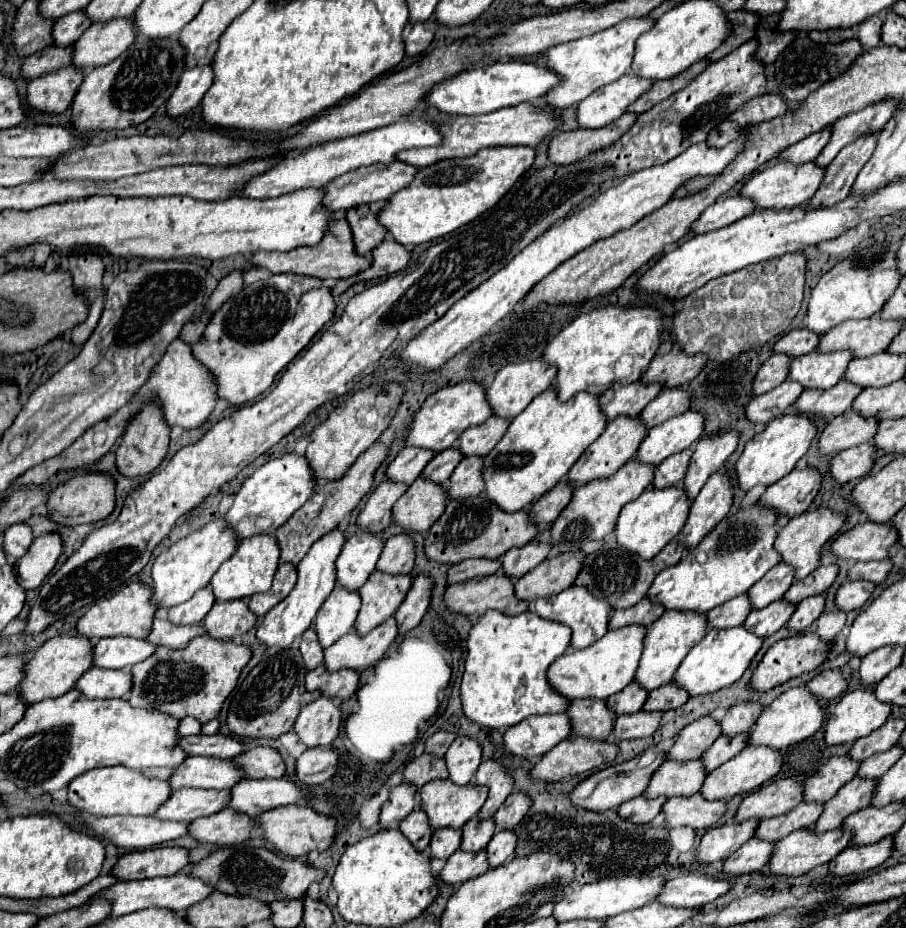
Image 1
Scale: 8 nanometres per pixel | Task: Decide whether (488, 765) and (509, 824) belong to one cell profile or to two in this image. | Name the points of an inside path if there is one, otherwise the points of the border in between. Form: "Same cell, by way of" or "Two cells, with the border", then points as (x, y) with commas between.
Two cells, with the border (493, 817), (497, 813), (497, 810), (499, 810), (499, 808), (503, 805), (503, 802), (505, 802), (505, 800), (512, 794), (513, 791)

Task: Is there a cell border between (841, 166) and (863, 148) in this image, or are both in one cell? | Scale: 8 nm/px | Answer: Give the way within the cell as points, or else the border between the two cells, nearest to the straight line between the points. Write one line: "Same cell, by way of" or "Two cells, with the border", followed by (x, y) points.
Same cell, by way of (851, 148), (857, 154)

